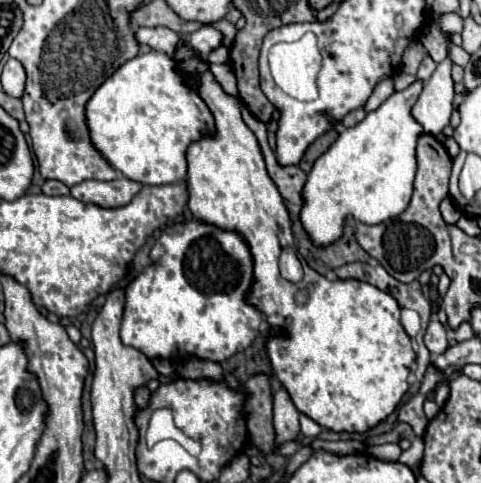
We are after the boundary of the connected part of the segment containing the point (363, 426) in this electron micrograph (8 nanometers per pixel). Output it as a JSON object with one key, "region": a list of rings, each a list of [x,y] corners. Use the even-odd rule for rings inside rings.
{"region":[[[178,47],[174,59],[180,63],[180,71],[186,73],[190,81],[194,81],[194,75],[198,75],[198,95],[204,99],[216,119],[216,135],[204,137],[188,147],[188,209],[202,223],[212,223],[214,227],[220,227],[224,231],[236,231],[248,243],[254,261],[254,281],[252,291],[248,291],[248,303],[260,307],[260,311],[266,315],[266,321],[270,325],[266,351],[276,377],[288,389],[296,409],[314,419],[318,425],[332,431],[368,431],[376,423],[384,421],[398,407],[400,399],[408,391],[408,365],[412,365],[416,355],[412,351],[410,337],[400,325],[400,305],[388,293],[372,287],[370,283],[356,279],[328,281],[326,277],[310,269],[302,257],[298,257],[304,267],[302,281],[290,283],[280,277],[278,257],[282,249],[292,247],[296,251],[292,225],[288,209],[274,181],[266,173],[258,139],[242,121],[242,105],[236,97],[224,93],[224,89],[214,81],[212,73],[208,71],[208,63],[198,59],[192,49]]]}

